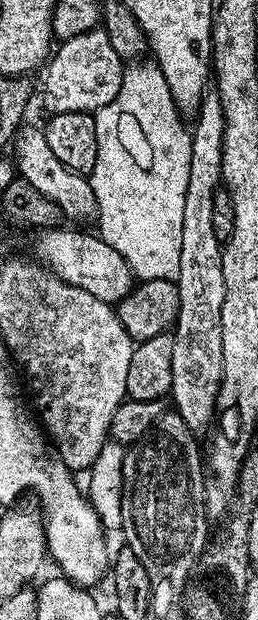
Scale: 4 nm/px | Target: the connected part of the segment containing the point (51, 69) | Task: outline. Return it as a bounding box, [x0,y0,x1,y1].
[42,26,125,114]

